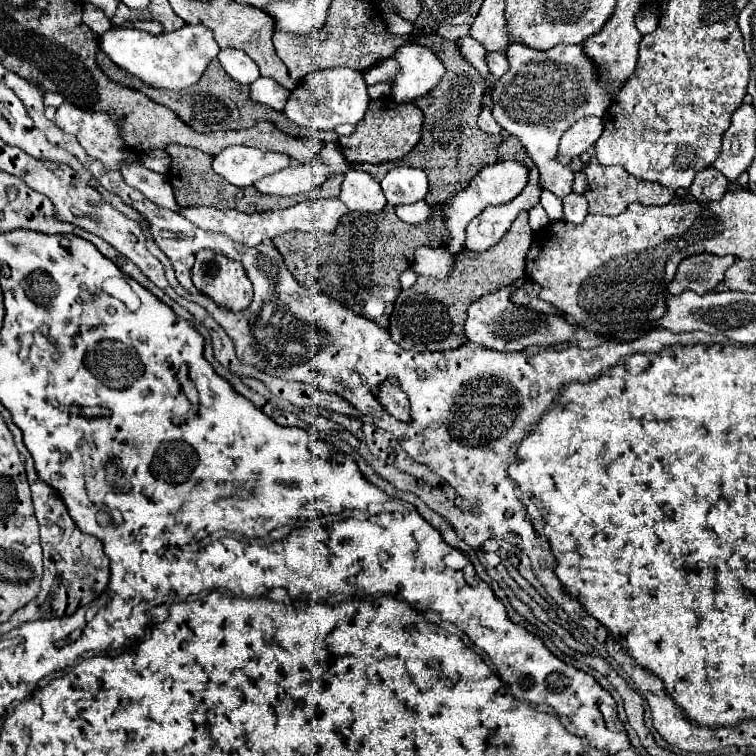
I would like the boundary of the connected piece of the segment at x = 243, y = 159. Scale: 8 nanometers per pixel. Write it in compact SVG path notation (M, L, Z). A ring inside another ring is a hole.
M229 146L213 158L213 170L237 186L251 186L259 178L283 170L287 164L289 156L247 146Z

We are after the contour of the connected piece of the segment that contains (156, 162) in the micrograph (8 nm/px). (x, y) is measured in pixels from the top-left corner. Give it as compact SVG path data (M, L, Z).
M151 150L147 154L141 156L141 162L145 168L159 172L159 174L167 174L169 166L171 166L171 156L165 150Z

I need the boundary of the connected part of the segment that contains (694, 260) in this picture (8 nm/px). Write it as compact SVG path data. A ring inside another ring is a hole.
M697 254L685 258L677 268L675 280L669 284L669 294L681 294L685 290L693 290L697 294L711 292L719 282L723 282L725 270L733 262L735 262L733 256L713 256L713 254Z

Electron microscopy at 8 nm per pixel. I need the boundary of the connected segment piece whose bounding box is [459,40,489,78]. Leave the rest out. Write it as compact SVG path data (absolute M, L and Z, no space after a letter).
M459 40L459 46L461 46L463 56L479 70L479 74L483 78L487 78L489 76L489 68L487 68L487 62L485 62L487 50L479 42L475 42L475 40Z

